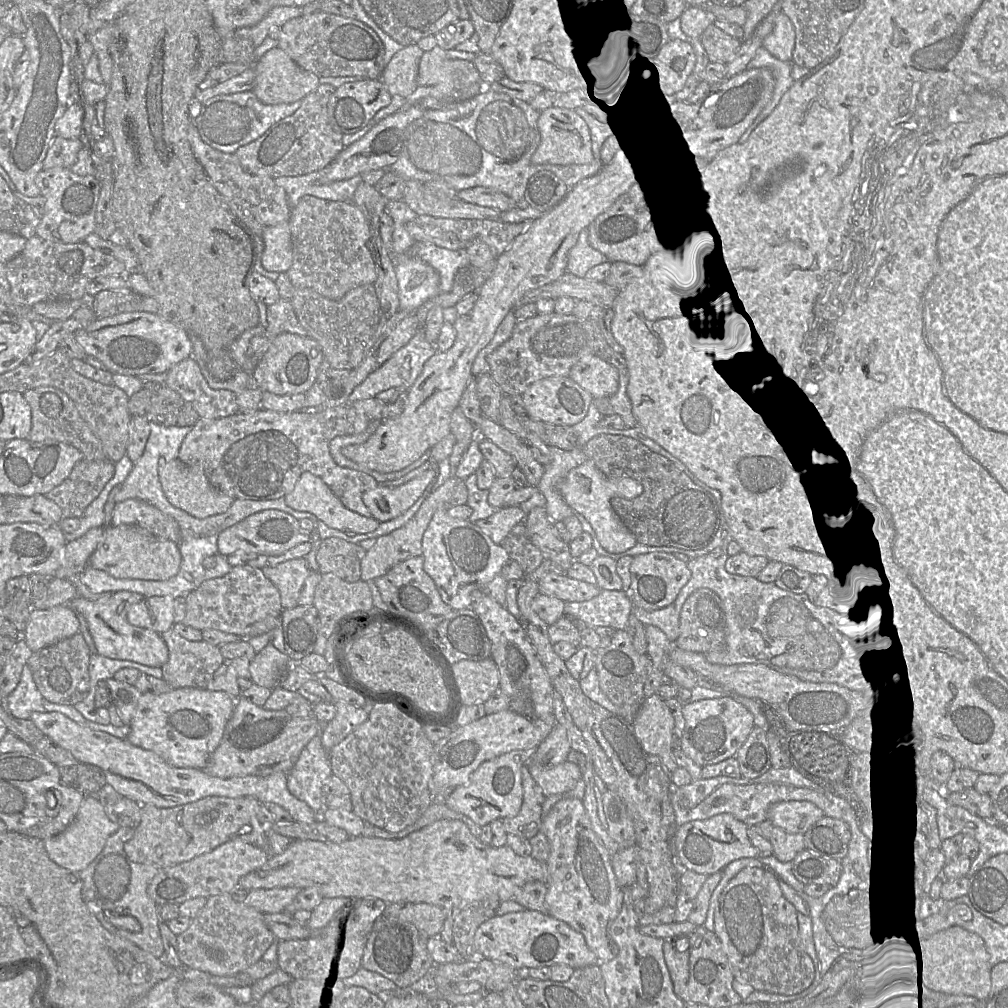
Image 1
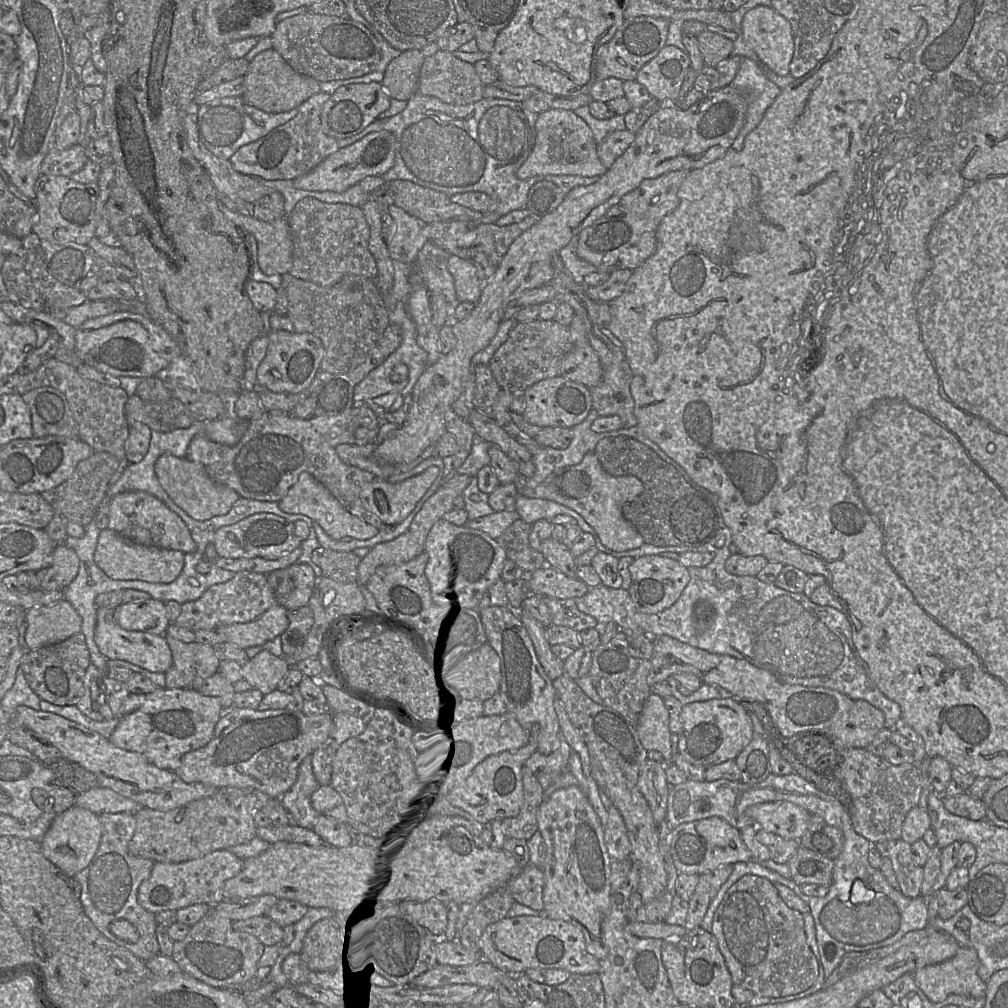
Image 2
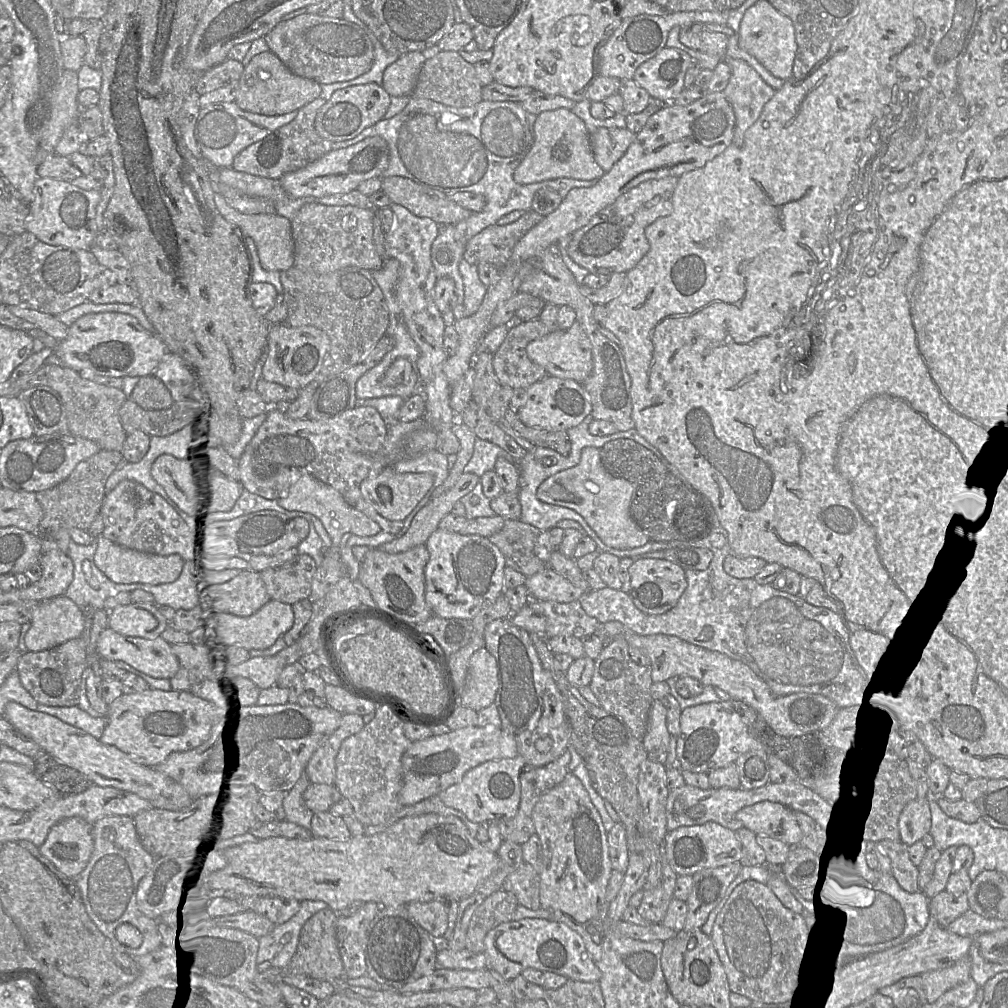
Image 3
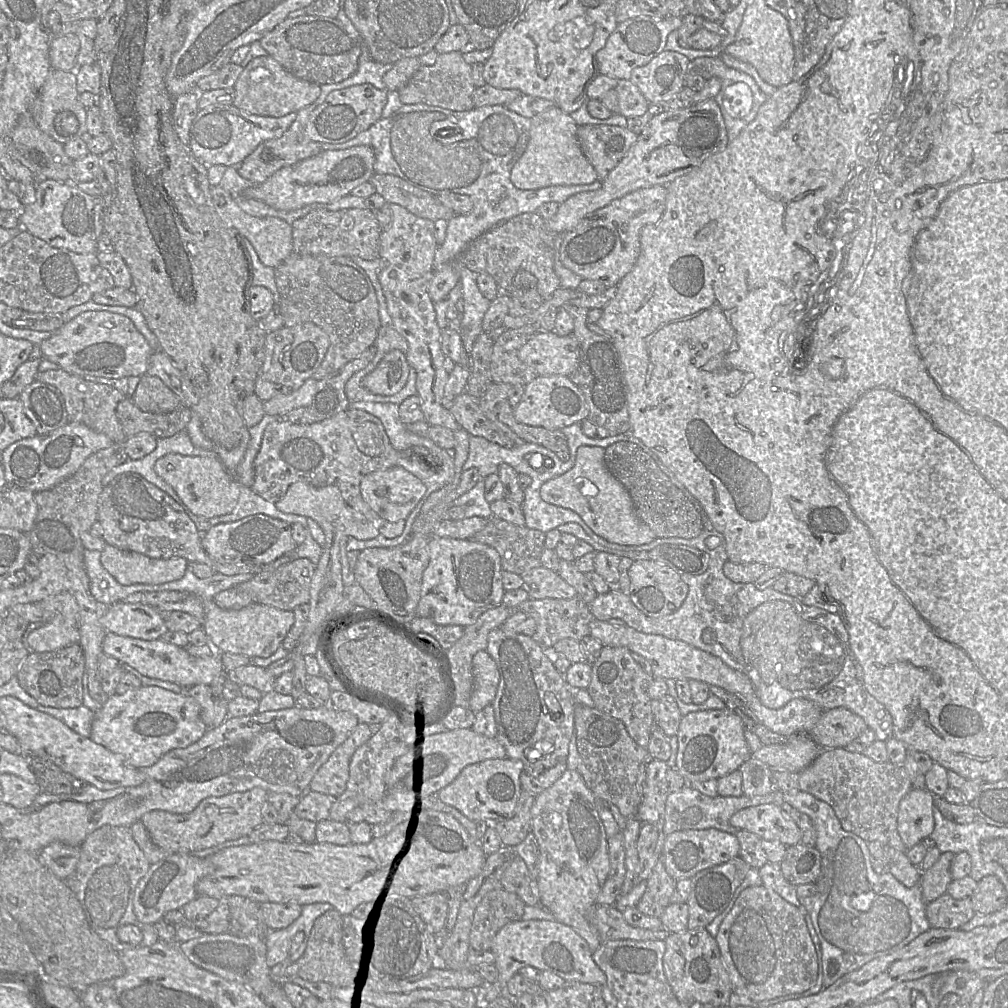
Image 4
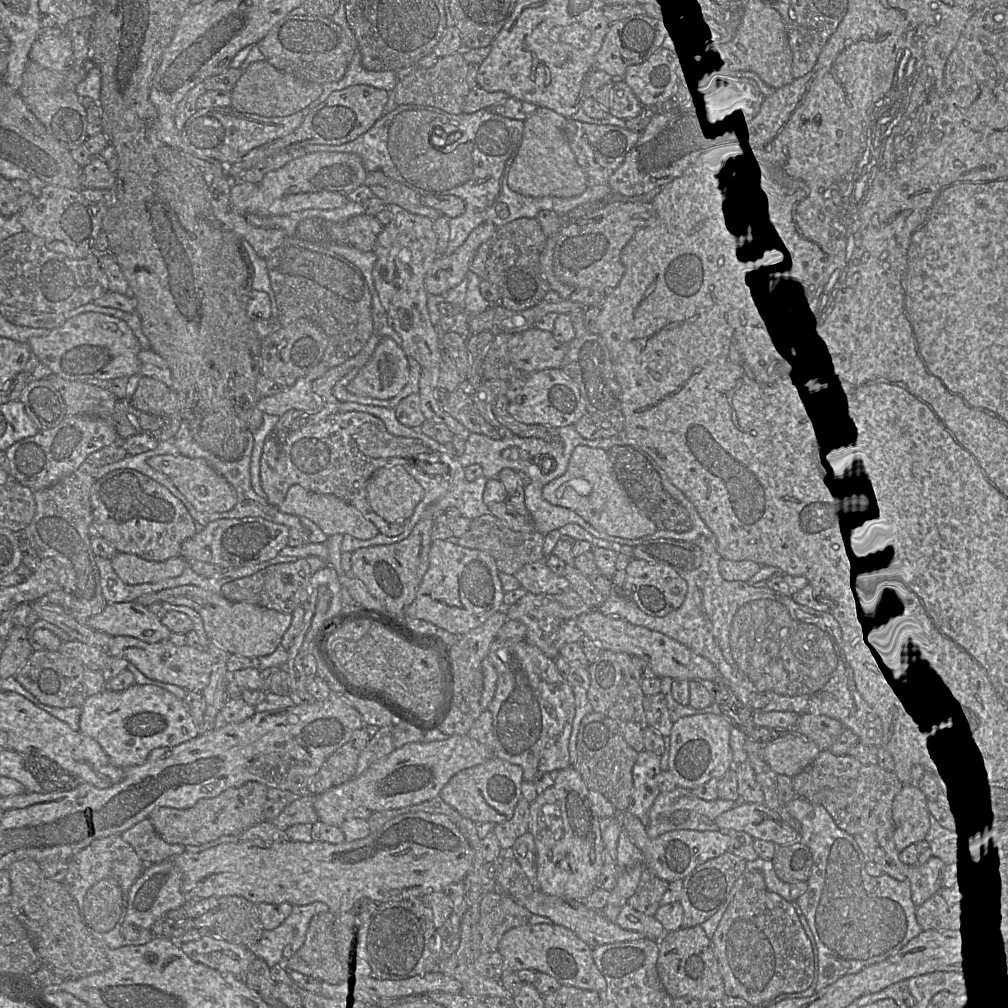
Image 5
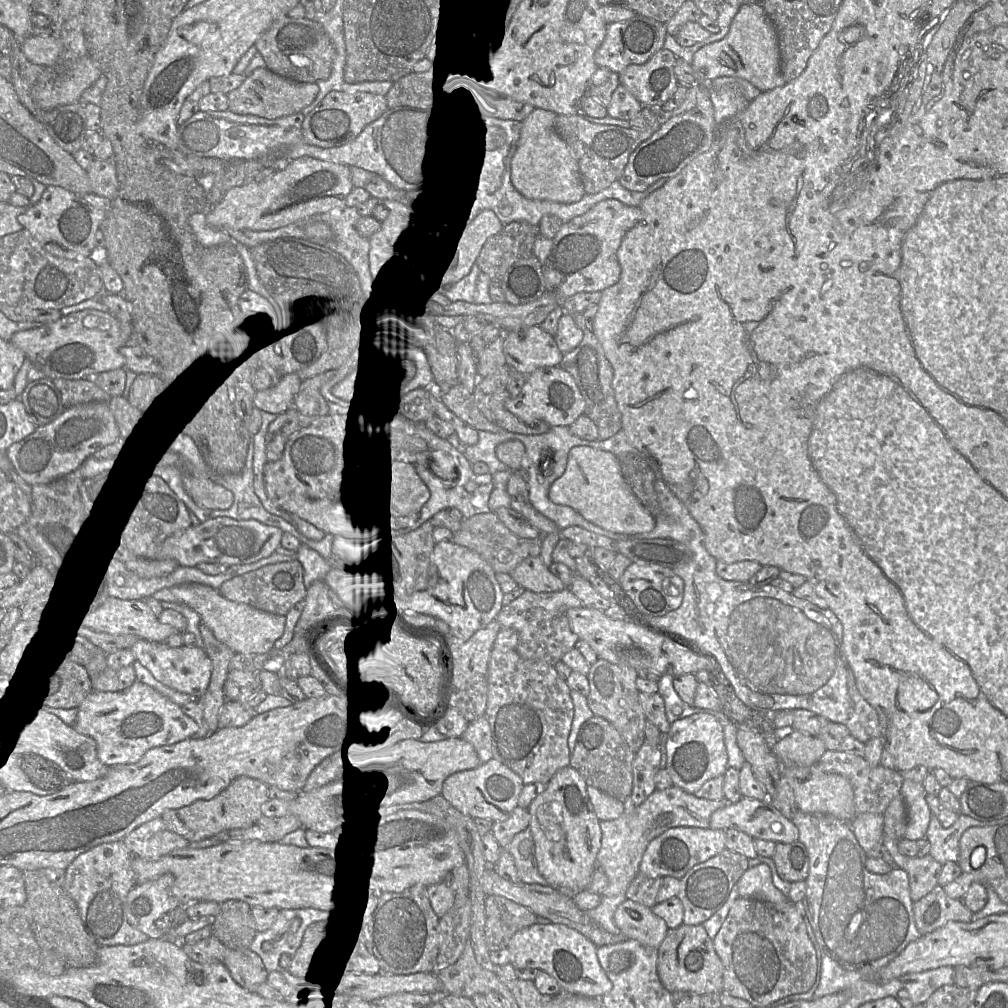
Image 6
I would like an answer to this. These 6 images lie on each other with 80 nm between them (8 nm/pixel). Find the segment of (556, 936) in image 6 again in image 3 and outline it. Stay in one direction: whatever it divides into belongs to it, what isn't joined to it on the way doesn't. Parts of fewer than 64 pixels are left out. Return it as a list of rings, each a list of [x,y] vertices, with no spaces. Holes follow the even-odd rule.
[[[524,918],[504,922],[491,929],[484,938],[487,969],[493,969],[512,981],[527,968],[553,972],[571,980],[600,981],[601,971],[586,950],[582,937],[563,922]]]

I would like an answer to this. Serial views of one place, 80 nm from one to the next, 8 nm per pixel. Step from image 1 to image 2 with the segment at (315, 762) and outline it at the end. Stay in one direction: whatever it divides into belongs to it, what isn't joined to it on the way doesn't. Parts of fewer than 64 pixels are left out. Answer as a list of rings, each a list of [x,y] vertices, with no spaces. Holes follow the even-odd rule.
[[[312,755],[306,756],[298,768],[298,776],[292,787],[280,801],[291,816],[291,823],[313,828],[319,813],[312,807],[311,795],[319,787],[312,770]]]

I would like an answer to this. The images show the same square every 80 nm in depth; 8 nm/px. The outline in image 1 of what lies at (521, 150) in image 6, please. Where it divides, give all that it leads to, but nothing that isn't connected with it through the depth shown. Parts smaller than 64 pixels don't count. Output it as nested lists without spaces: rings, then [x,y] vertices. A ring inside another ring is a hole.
[[[560,107],[547,108],[538,118],[540,143],[531,157],[533,165],[590,164],[594,160],[589,127],[575,110]]]

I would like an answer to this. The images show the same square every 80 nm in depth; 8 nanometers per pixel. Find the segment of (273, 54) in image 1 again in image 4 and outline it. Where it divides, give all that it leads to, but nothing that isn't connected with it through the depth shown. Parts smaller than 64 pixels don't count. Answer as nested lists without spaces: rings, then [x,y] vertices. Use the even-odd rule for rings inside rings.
[[[270,55],[251,60],[244,67],[234,89],[234,106],[249,114],[268,117],[282,117],[298,112],[314,103],[321,93],[320,85],[294,76]]]

